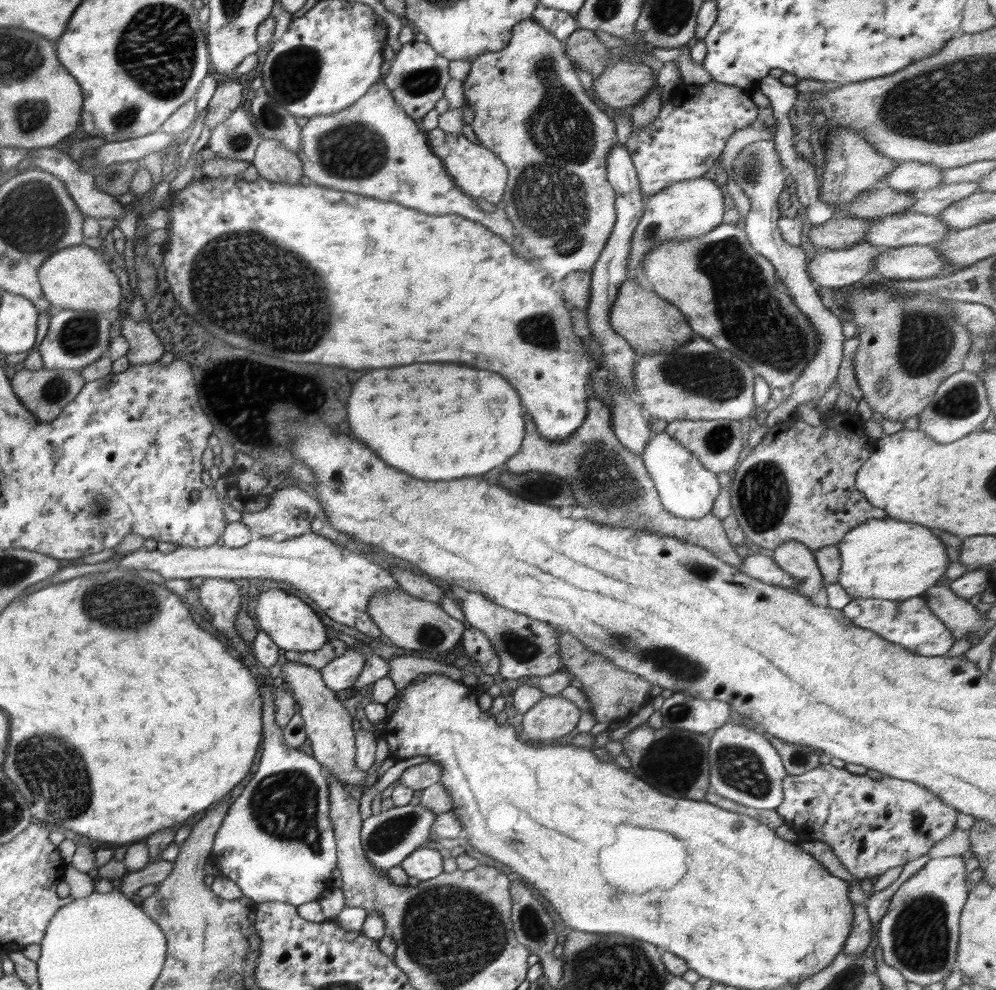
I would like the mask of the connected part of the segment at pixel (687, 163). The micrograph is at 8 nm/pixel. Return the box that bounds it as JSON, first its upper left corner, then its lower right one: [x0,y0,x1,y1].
[626,81,758,197]

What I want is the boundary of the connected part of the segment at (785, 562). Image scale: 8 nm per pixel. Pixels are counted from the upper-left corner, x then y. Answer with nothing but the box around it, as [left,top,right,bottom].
[771,541,823,598]

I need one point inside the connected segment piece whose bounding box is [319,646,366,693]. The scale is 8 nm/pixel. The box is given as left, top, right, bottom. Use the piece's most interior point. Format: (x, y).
(340, 673)

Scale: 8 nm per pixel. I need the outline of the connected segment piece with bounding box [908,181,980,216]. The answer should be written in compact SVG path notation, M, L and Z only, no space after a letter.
M978 181L958 182L936 185L934 189L928 191L916 191L912 194L916 201L908 207L908 211L937 216L938 213L944 211L952 203L980 192L978 187L980 187Z

